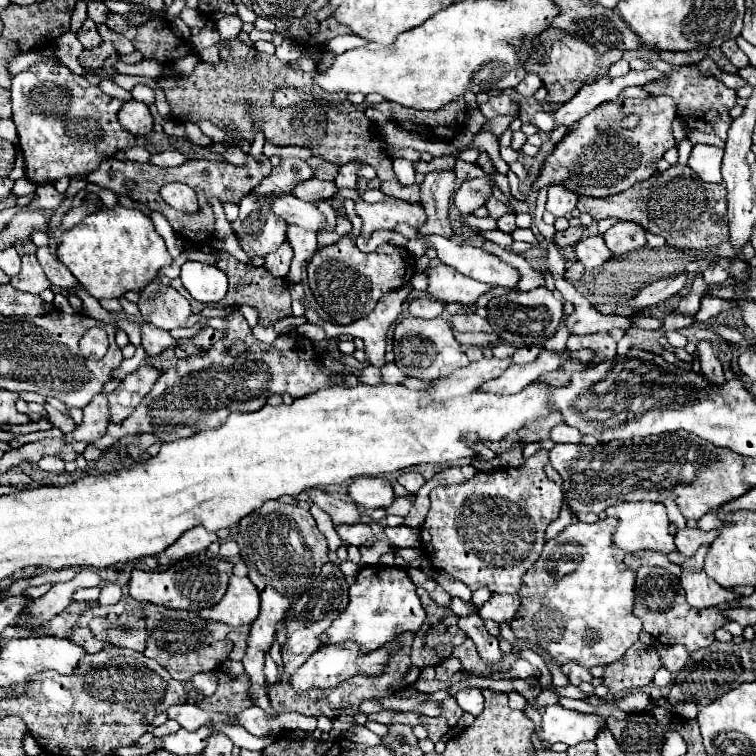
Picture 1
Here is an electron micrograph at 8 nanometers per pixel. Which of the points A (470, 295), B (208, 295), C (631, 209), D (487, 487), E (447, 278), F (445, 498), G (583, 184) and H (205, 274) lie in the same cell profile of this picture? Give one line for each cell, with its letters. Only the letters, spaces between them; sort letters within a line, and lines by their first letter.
A E
B H
C
D F
G

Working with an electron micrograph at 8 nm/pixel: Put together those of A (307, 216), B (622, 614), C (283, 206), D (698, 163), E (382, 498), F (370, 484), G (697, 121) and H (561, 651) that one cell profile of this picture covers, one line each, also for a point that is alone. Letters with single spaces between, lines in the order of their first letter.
A C
B H
D
E F
G

